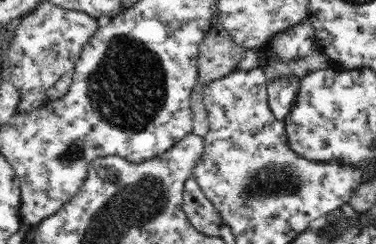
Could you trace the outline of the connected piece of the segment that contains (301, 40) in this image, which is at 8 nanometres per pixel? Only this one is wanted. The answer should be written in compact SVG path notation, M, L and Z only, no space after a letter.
M307 19L301 25L295 25L293 29L275 35L268 43L269 47L285 60L311 54L315 45L310 25L311 22Z

